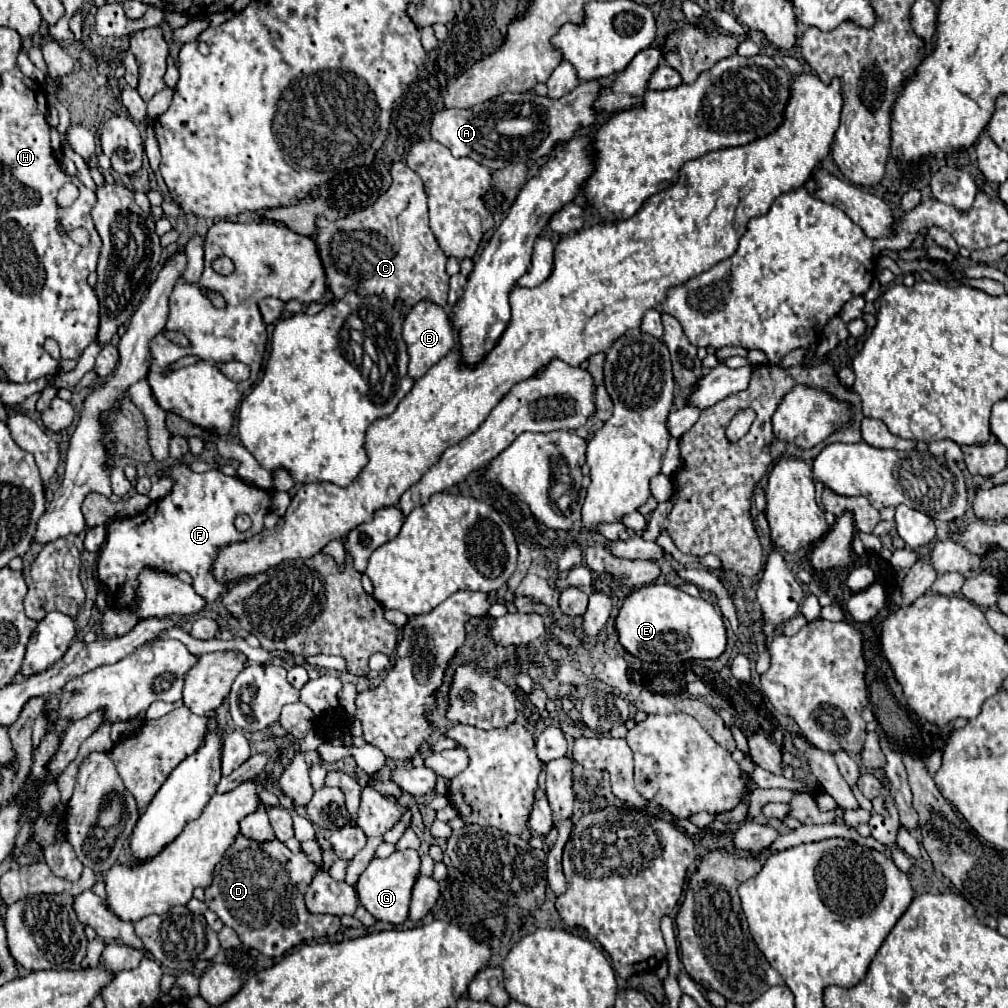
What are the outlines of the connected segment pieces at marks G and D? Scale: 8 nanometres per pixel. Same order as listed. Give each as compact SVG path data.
M405 849L405 851L395 851L385 859L373 859L367 869L361 873L355 889L359 895L361 905L379 921L391 923L391 925L401 925L407 921L409 915L409 901L411 901L411 889L419 877L419 867L421 867L421 857L415 849Z
M243 835L237 837L237 841L231 845L223 861L215 867L215 877L213 883L205 889L205 903L207 907L219 915L223 925L235 929L239 935L241 943L247 947L253 947L261 951L267 957L281 959L291 947L303 943L303 941L313 941L313 939L323 939L329 935L335 935L341 929L341 921L335 915L315 915L307 909L305 905L305 891L311 885L313 877L317 873L317 865L301 851L293 853L285 847L281 841L269 841L269 843L255 843L253 839L247 839Z

